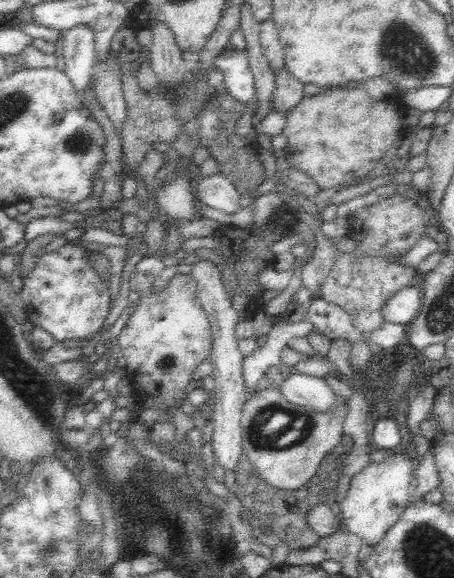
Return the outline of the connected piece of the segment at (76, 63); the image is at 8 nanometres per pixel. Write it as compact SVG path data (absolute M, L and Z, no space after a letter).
M79 23L79 26L74 26L64 33L65 75L72 81L72 87L82 100L93 73L96 54L95 34L86 23Z

